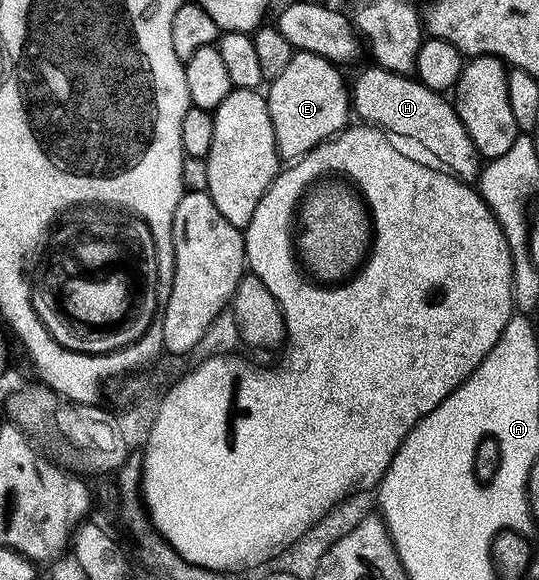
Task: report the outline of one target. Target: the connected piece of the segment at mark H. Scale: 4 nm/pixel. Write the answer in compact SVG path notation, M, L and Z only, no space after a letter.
M374 63L368 66L368 69L356 75L355 85L353 81L349 89L354 116L356 113L360 122L373 125L396 138L416 141L429 156L436 157L431 159L438 162L452 177L468 183L478 182L481 158L454 104L444 94L422 85L414 76L380 69Z

